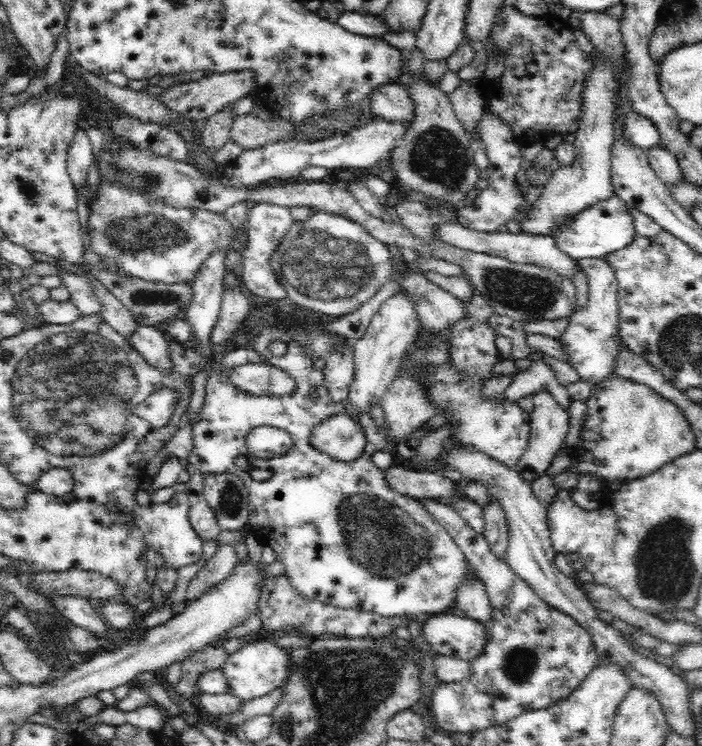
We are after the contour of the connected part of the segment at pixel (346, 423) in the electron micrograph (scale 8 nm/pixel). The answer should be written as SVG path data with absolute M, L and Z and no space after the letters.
M348 414L326 418L318 426L314 426L310 444L318 451L330 454L338 462L352 462L364 452L366 446L361 426Z

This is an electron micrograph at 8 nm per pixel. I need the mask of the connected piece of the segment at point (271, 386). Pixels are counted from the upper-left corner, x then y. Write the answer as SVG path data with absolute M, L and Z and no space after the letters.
M268 363L240 365L227 375L238 390L254 396L273 395L280 398L296 389L296 382L286 371Z

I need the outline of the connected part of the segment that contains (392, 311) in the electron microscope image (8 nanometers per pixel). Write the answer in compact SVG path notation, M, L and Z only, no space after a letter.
M398 291L382 303L366 334L352 343L354 372L346 399L351 409L359 412L359 416L369 414L372 405L380 405L380 400L397 376L402 358L417 333L417 313L413 306L412 298L409 298L405 291Z

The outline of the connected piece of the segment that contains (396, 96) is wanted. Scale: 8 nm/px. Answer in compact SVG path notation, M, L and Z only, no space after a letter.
M402 84L378 86L370 94L373 117L389 122L412 123L415 116L415 103L409 90Z

